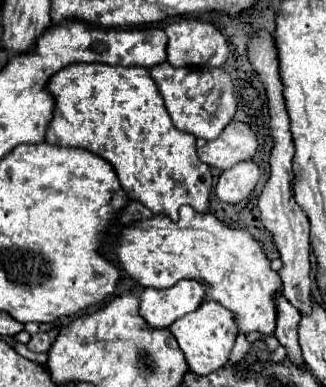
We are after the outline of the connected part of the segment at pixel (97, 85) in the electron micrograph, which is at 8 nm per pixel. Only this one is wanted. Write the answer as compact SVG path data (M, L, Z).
M68 64L58 70L46 84L56 106L54 116L46 130L46 142L66 148L86 148L106 162L110 162L118 174L122 190L150 208L154 214L166 214L174 222L178 218L178 208L182 204L194 206L198 212L208 210L212 172L210 166L200 162L196 154L196 138L174 128L164 100L158 92L156 82L150 78L146 68L140 66L108 66L108 64Z

